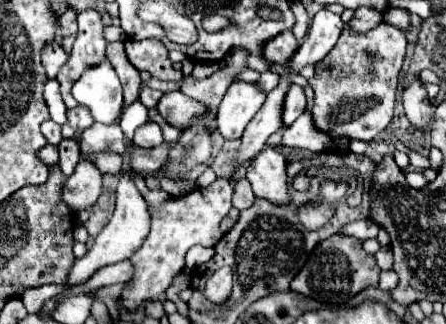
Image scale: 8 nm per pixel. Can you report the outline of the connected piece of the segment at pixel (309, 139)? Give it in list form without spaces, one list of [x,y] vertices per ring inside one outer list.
[[[310,86],[304,87],[304,91],[307,98],[307,108],[291,126],[287,126],[287,130],[283,132],[281,144],[283,146],[301,146],[311,152],[323,152],[323,150],[329,152],[333,148],[333,140],[327,132],[323,132],[315,126],[315,120],[311,114],[314,92]]]

